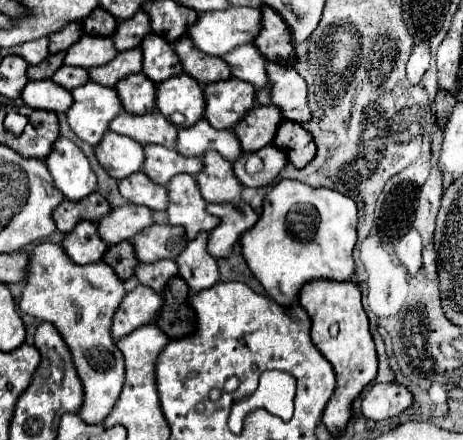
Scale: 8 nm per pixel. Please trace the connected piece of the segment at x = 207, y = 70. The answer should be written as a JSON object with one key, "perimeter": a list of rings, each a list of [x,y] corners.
{"perimeter":[[[184,35],[182,39],[178,39],[174,43],[174,51],[178,53],[178,57],[184,65],[184,71],[202,85],[232,79],[228,63],[220,57],[210,57],[210,55],[202,53],[200,49],[196,49],[188,35]]]}

